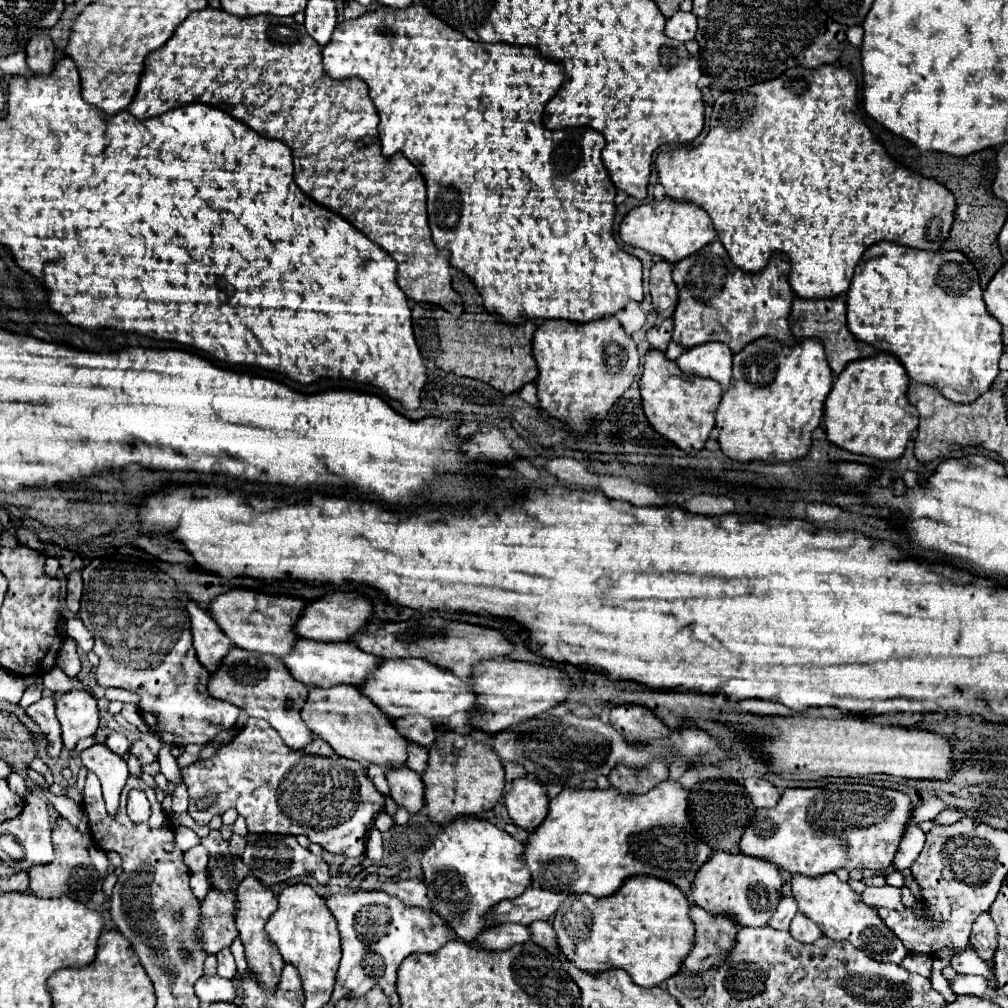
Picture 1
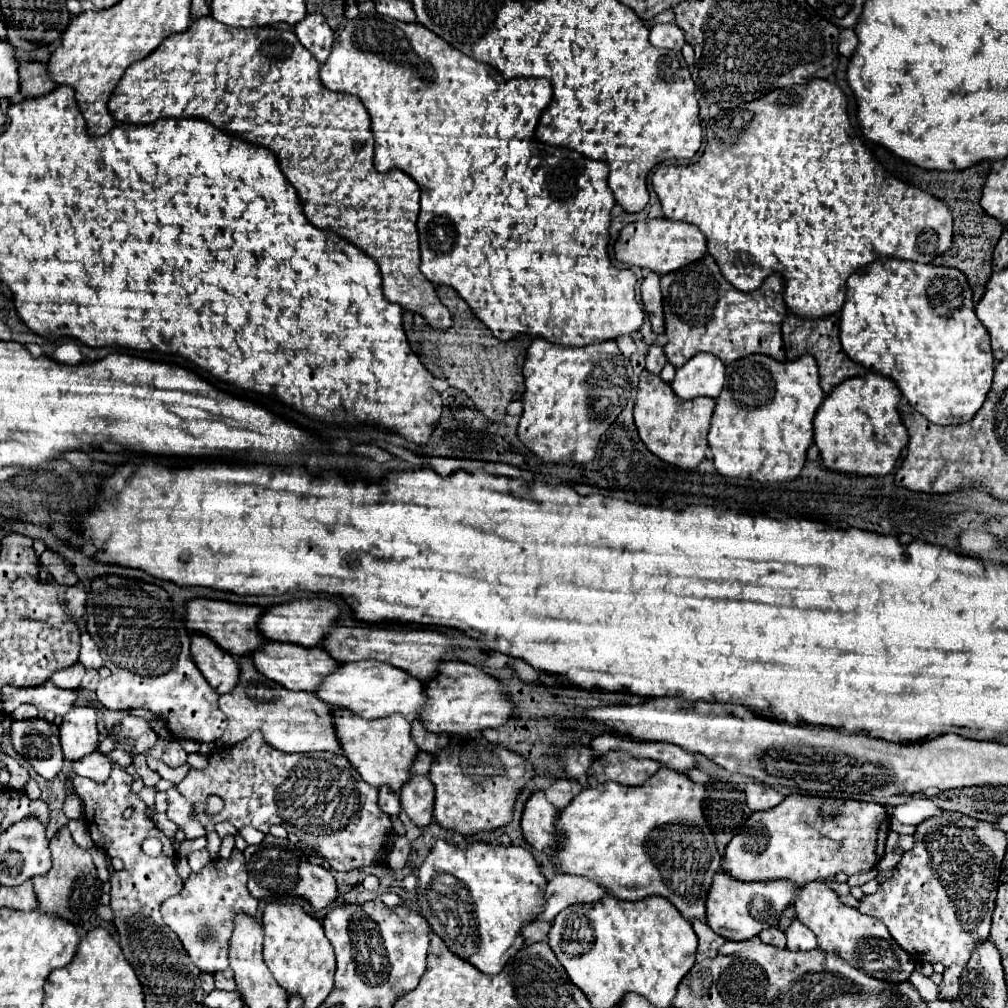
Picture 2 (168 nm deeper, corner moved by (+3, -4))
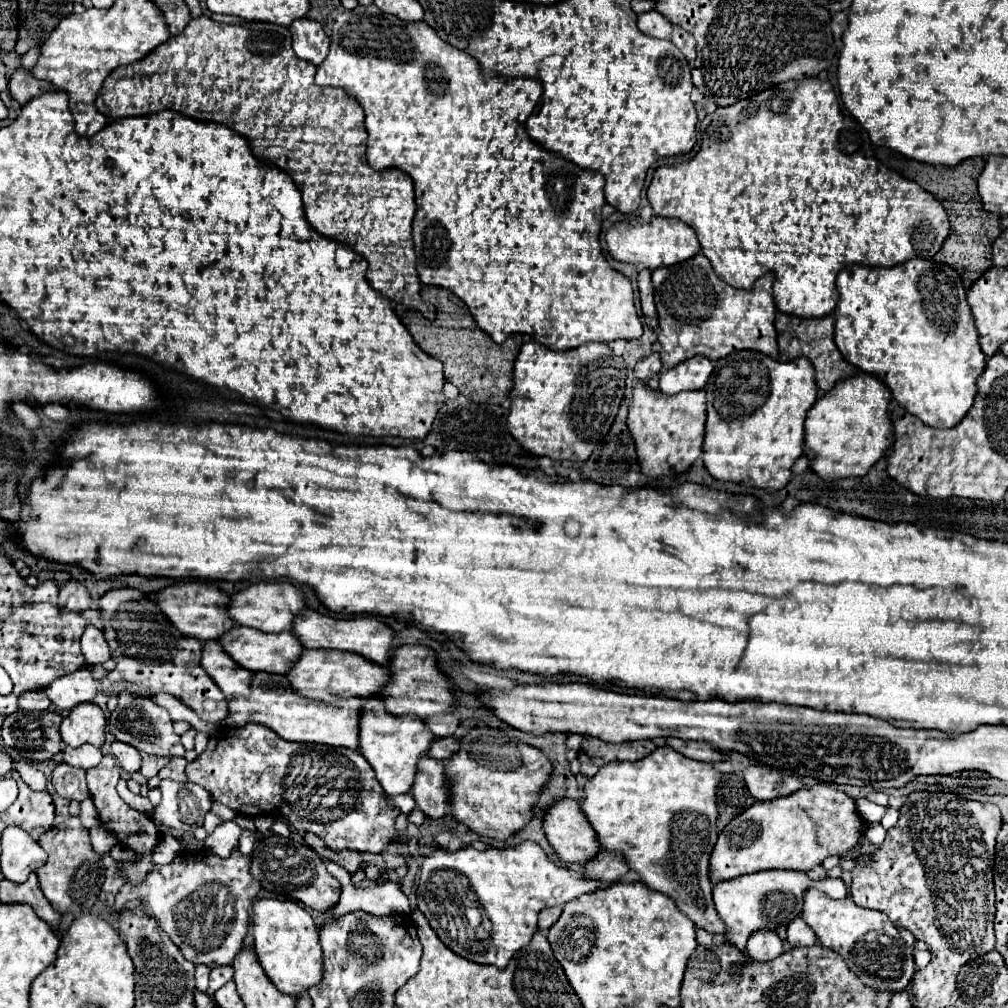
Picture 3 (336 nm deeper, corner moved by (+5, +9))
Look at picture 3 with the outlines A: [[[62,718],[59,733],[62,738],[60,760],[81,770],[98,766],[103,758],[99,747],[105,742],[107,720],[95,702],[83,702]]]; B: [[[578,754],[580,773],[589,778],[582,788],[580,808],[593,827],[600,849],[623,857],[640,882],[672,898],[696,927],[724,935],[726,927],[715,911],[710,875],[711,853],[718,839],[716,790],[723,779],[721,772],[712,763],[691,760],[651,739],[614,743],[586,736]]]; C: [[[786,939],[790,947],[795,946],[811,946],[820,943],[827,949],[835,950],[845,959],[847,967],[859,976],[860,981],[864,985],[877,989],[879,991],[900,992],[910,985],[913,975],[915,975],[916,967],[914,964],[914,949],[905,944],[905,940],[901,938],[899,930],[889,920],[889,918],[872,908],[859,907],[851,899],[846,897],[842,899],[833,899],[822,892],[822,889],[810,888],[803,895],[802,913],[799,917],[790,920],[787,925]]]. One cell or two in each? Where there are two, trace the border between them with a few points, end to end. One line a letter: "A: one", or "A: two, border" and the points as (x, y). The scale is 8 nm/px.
A: two, border (63, 745), (78, 746), (81, 744), (91, 744), (98, 747)
B: two, border (659, 744), (641, 759), (634, 761), (611, 761), (588, 777)
C: two, border (800, 914), (815, 934), (818, 942)

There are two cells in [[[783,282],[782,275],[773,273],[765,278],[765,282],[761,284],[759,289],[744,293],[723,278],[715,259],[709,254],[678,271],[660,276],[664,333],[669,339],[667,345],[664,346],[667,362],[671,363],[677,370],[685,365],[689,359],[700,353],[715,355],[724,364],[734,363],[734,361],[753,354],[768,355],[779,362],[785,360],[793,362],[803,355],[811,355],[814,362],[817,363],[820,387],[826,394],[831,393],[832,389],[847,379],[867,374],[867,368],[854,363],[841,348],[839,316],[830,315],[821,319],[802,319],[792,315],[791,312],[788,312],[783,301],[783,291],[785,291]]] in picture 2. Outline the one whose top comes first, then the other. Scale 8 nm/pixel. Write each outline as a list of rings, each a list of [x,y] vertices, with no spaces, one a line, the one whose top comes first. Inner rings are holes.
[[[709,254],[678,271],[660,276],[664,333],[669,339],[664,346],[667,362],[677,370],[700,353],[715,355],[724,364],[753,354],[785,361],[781,327],[788,310],[783,301],[783,282],[782,275],[773,273],[759,289],[744,293],[723,278]]]
[[[788,312],[782,322],[782,342],[786,352],[786,360],[800,358],[803,355],[811,355],[817,363],[820,376],[820,387],[826,394],[852,377],[861,377],[868,373],[867,368],[849,359],[841,348],[839,340],[839,316],[830,315],[821,319],[802,319]]]

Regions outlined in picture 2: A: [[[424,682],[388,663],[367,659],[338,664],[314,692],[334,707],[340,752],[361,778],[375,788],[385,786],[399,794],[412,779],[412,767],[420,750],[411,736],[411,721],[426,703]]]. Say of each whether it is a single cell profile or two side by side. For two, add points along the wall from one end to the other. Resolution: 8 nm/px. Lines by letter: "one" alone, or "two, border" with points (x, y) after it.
A: two, border (334, 708), (347, 709), (365, 719), (379, 718), (391, 713), (401, 713), (410, 721)

